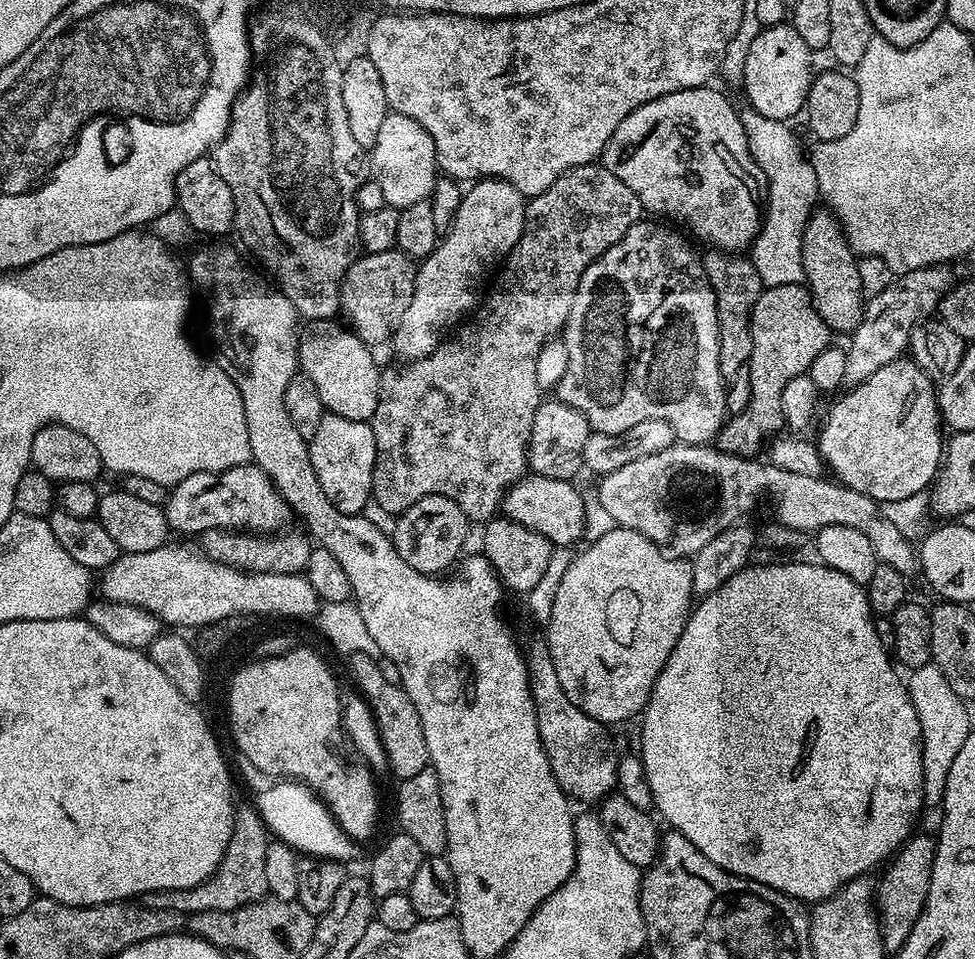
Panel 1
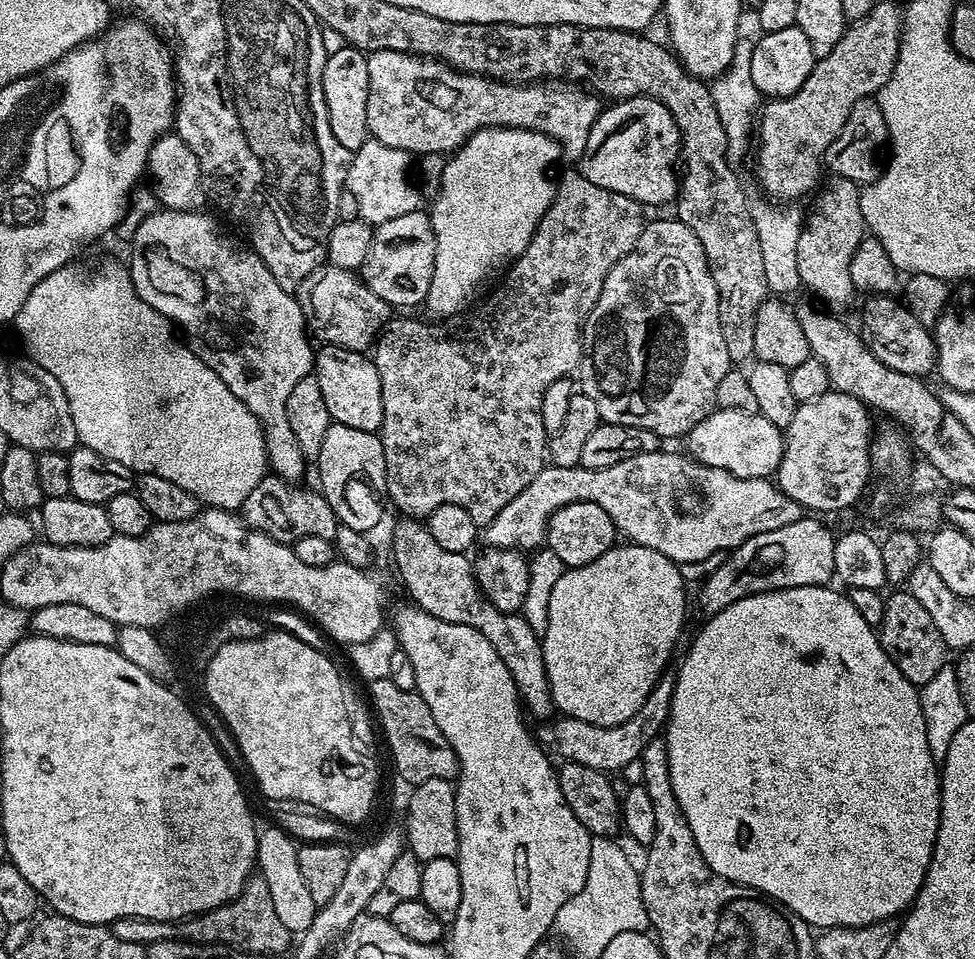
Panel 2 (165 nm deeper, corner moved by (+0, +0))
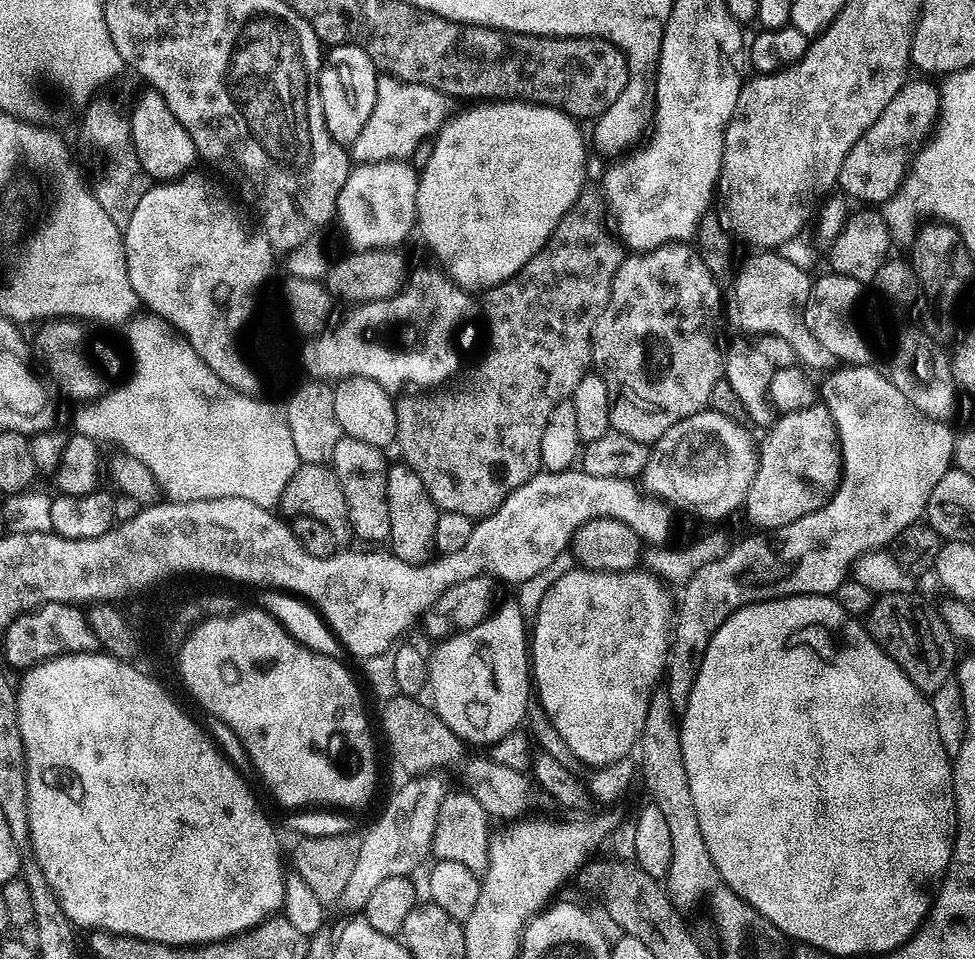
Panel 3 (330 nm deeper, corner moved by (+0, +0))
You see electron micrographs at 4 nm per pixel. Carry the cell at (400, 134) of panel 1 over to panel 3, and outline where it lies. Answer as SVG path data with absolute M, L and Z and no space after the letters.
M387 160L353 167L346 186L338 194L335 219L348 239L349 249L357 252L396 250L416 228L417 170L408 160Z

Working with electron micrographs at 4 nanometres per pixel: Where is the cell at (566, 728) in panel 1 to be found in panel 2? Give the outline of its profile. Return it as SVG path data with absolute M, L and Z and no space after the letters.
M400 518L392 528L392 560L396 563L396 572L408 591L407 599L424 612L442 618L442 622L465 624L481 632L498 650L498 658L506 662L506 670L516 683L523 707L544 722L553 715L554 705L550 686L546 678L546 662L541 637L527 625L520 612L498 610L480 592L476 581L476 569L471 559L463 552L442 550L434 542L434 534L427 523L416 518Z

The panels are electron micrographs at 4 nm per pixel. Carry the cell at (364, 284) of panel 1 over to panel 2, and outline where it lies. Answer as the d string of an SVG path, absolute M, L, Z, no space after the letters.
M318 267L303 280L294 295L309 333L317 341L320 339L321 345L333 344L367 353L390 319L390 305L378 298L351 268Z

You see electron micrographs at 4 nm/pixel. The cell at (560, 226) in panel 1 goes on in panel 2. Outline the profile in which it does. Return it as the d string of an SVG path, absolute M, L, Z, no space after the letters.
M572 170L572 172L566 173L561 180L558 180L558 183L555 185L555 190L556 193L546 210L546 214L538 222L534 238L530 238L530 246L526 246L526 250L518 259L511 261L510 267L503 273L502 279L487 293L487 296L489 295L488 301L486 301L486 296L483 302L475 305L474 311L471 313L471 316L473 315L472 324L456 324L460 322L428 322L432 324L423 324L420 320L411 320L408 317L411 315L400 314L397 315L400 316L397 320L396 317L389 319L388 323L384 325L383 332L374 341L374 359L376 369L378 370L378 378L382 382L382 426L378 435L382 442L382 450L386 454L386 486L388 487L386 496L390 501L391 507L393 504L400 511L400 514L403 514L405 517L427 518L434 510L438 510L438 506L449 504L450 506L462 506L462 510L466 510L466 514L470 514L470 518L474 518L476 525L487 526L491 520L498 518L498 510L502 510L502 506L506 506L506 502L510 502L510 498L518 498L518 494L522 494L522 490L526 490L526 486L530 486L530 482L534 482L534 478L538 478L538 474L546 466L546 453L548 451L550 436L542 426L542 398L546 398L546 390L550 390L550 386L554 386L554 382L571 377L579 369L586 351L586 345L582 335L584 321L588 319L590 310L594 310L594 302L598 302L598 294L602 294L602 286L606 282L606 274L610 270L614 270L616 263L622 258L626 258L626 254L630 254L630 250L634 250L634 242L638 242L638 238L642 234L646 223L646 215L644 216L645 209L637 200L634 198L626 198L626 194L614 194L614 190L602 190L602 186L594 186L594 182L590 182L590 178L586 178L578 170Z

